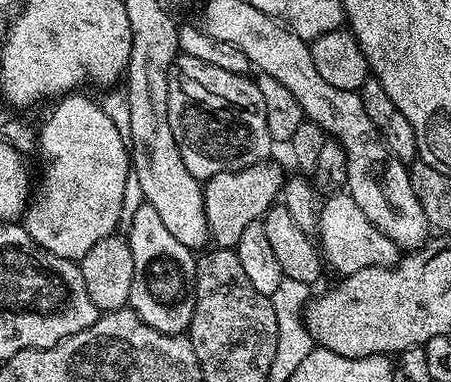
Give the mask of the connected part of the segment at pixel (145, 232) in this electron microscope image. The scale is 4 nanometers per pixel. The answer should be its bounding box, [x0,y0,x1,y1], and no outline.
[128,204,195,335]

